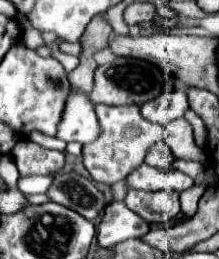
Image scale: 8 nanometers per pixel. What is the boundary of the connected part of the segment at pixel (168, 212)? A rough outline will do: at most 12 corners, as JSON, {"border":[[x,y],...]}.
{"border":[[129,191],[123,203],[147,223],[179,217],[179,195]]}

